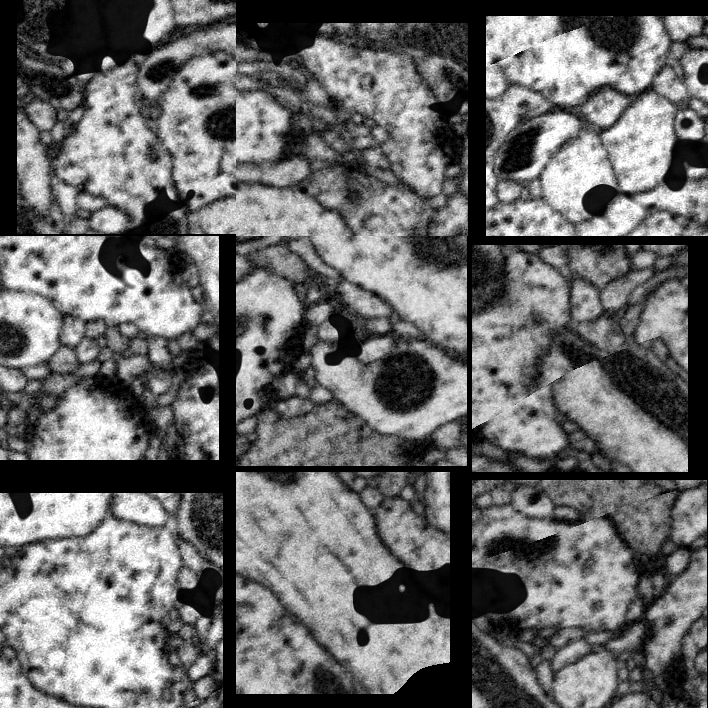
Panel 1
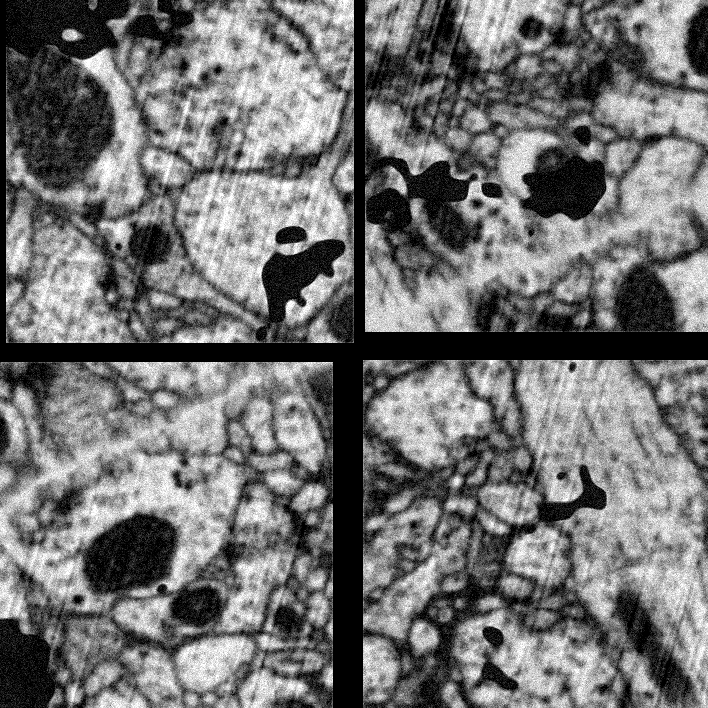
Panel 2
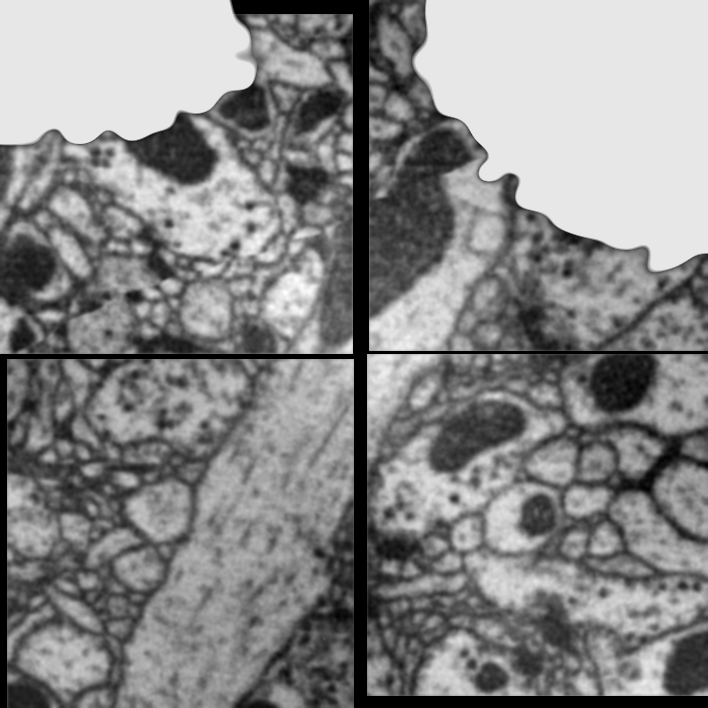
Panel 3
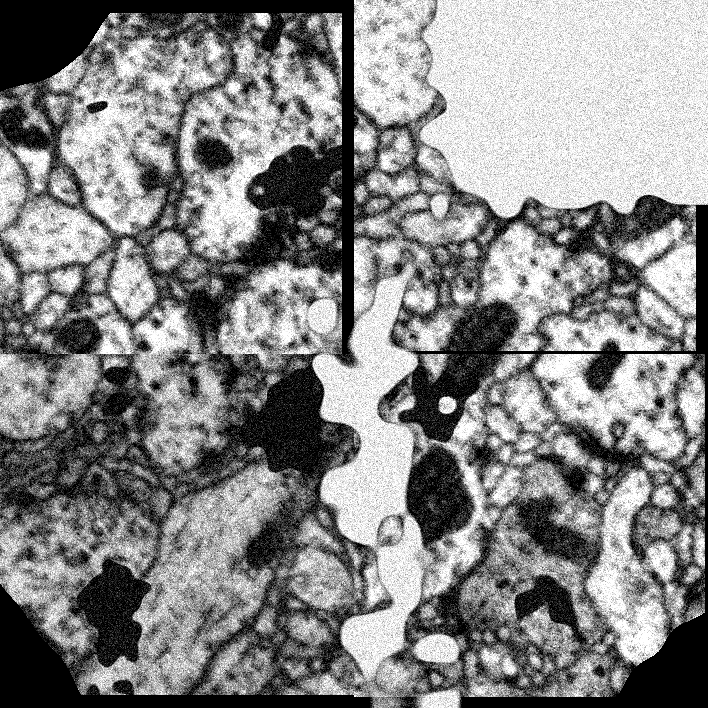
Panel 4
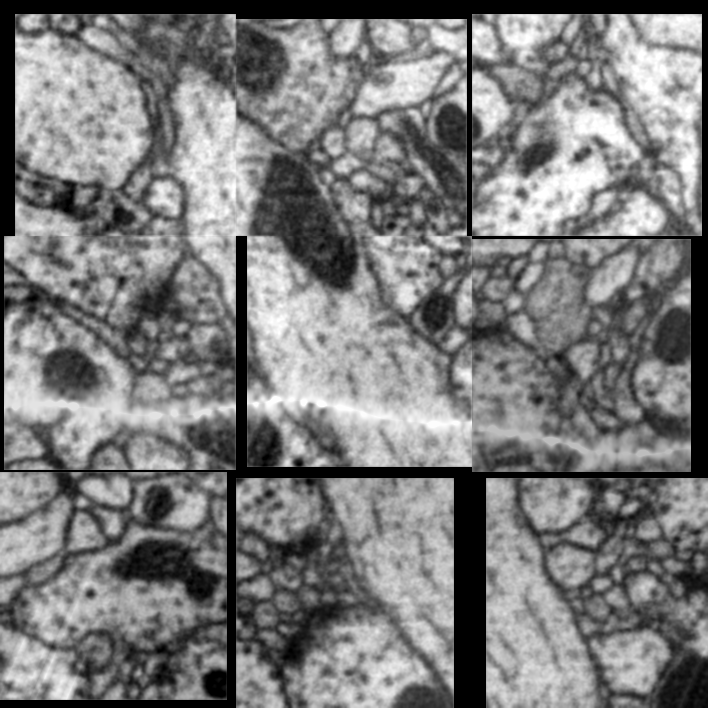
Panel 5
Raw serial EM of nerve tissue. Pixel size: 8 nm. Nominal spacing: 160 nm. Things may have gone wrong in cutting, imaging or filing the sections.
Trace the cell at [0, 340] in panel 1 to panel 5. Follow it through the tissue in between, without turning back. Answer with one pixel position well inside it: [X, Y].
[172, 502]

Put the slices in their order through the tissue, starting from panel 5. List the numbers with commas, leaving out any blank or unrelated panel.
5, 3, 2, 1, 4

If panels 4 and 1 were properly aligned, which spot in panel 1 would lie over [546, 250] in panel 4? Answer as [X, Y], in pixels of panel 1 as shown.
[79, 133]

